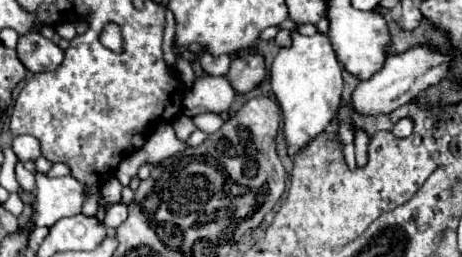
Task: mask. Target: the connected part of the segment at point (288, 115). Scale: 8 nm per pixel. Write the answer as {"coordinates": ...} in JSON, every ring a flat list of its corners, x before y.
{"coordinates":[[293,33,293,45,279,49,271,65,271,89,283,111,283,137,287,141,289,157,299,155,305,145,319,137,337,115,343,93,343,69,333,53,327,35,315,33,313,37,303,37]]}

